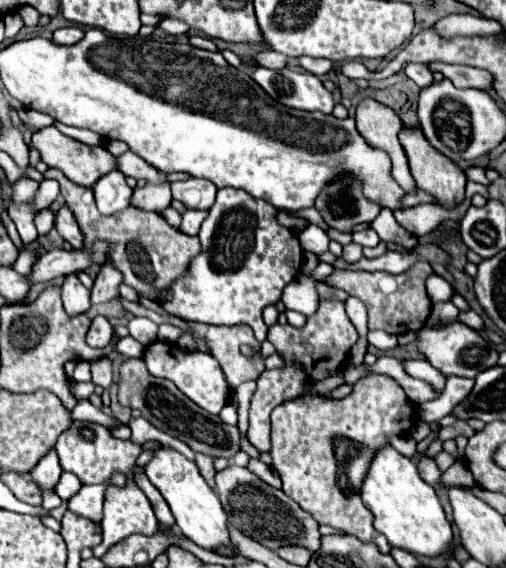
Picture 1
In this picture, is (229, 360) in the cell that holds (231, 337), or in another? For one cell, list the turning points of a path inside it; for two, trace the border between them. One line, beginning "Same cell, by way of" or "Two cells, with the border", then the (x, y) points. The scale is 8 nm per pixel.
Same cell, by way of (232, 349)

